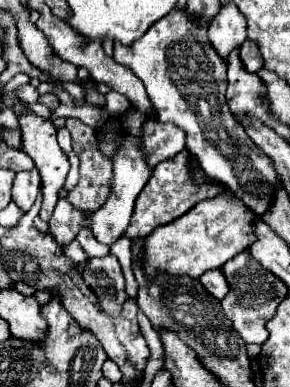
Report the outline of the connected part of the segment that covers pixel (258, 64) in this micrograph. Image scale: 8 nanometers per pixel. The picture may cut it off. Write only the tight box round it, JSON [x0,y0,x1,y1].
[240,39,262,73]

